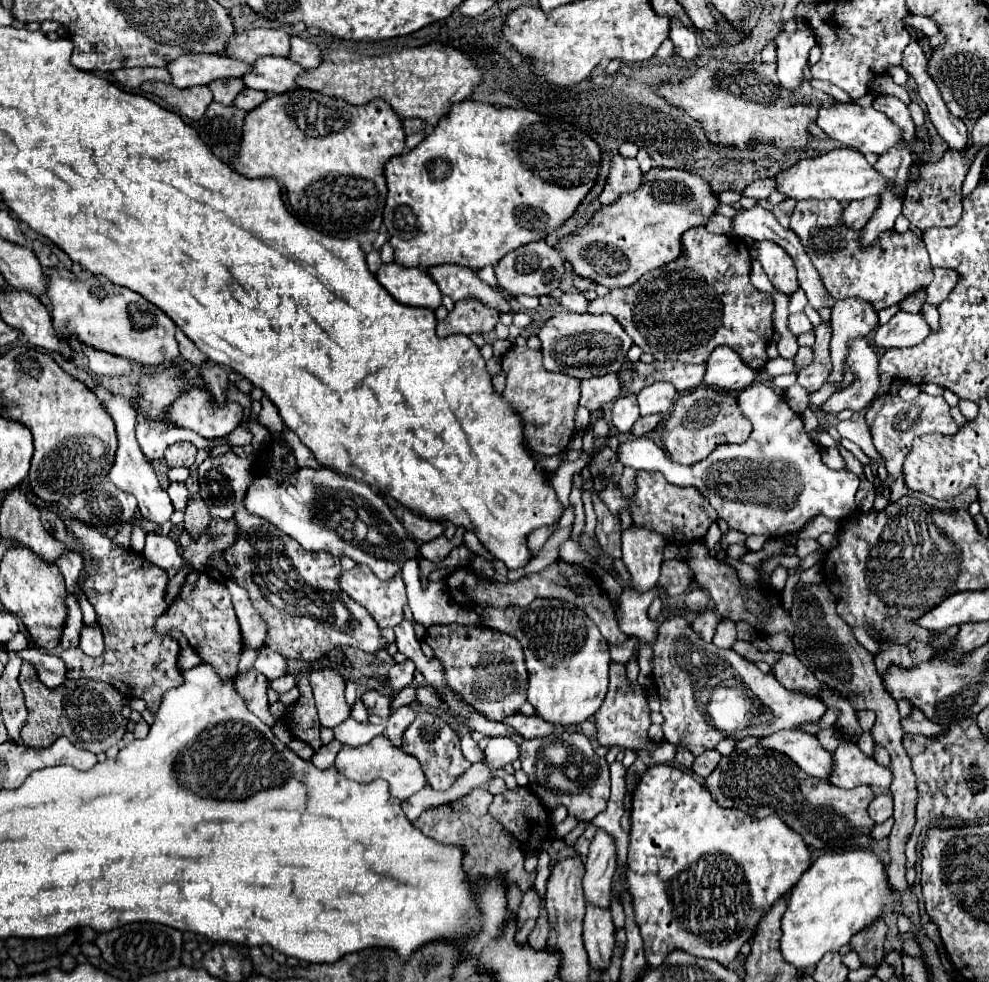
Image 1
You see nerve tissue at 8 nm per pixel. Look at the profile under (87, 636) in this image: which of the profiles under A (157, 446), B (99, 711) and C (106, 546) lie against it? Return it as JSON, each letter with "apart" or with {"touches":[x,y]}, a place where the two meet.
{"A":"apart","B":"apart","C":{"touches":[103,645]}}

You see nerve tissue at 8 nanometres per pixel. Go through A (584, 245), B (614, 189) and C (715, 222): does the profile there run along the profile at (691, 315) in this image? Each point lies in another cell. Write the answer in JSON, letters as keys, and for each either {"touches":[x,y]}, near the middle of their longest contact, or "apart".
{"A":{"touches":[666,263]},"B":"apart","C":{"touches":[716,233]}}

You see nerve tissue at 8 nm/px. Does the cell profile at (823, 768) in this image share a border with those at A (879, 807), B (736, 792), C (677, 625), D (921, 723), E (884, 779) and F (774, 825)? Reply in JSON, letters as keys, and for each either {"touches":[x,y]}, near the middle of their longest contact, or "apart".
{"A":"apart","B":{"touches":[792,761]},"C":{"touches":[777,731]},"D":"apart","E":{"touches":[831,766]},"F":"apart"}

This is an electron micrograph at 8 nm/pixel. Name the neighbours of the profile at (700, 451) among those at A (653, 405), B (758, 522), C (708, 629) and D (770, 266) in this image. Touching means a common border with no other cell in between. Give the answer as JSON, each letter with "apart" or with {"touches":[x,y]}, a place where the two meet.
{"A":{"touches":[673,406]},"B":{"touches":[718,445]},"C":"apart","D":"apart"}

